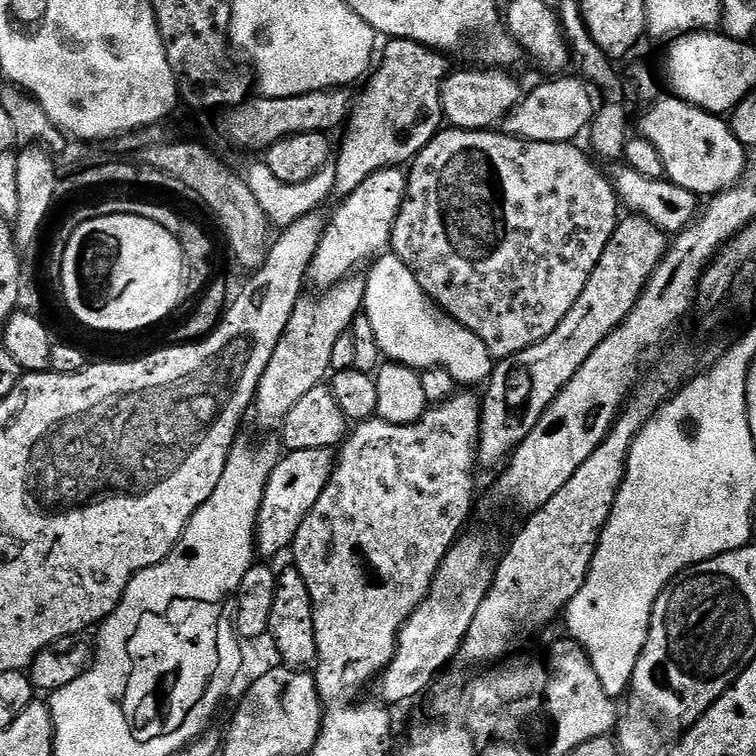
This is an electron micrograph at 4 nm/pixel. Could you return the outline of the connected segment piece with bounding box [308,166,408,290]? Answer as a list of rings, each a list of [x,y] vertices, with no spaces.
[[[403,167],[383,168],[370,174],[370,178],[366,178],[362,182],[362,186],[358,186],[358,190],[354,190],[354,194],[343,197],[339,201],[340,209],[333,214],[332,220],[330,216],[330,219],[325,223],[324,233],[318,242],[318,250],[314,254],[311,266],[308,267],[308,280],[311,287],[313,284],[314,287],[320,288],[316,290],[327,290],[335,284],[341,284],[343,280],[349,279],[355,273],[352,272],[355,268],[362,267],[361,269],[363,269],[391,245],[392,228],[396,224],[407,189],[408,178]]]

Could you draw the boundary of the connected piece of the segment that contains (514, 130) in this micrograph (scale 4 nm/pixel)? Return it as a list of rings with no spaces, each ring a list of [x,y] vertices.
[[[561,74],[545,81],[545,84],[538,85],[529,96],[528,93],[521,95],[514,110],[510,110],[508,117],[502,121],[503,135],[530,142],[566,144],[575,141],[575,136],[591,125],[594,104],[588,101],[589,85],[579,75]]]

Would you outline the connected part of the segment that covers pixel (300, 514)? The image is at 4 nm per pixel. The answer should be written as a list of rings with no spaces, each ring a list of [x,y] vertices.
[[[330,448],[288,452],[277,459],[266,482],[262,506],[256,519],[256,546],[261,557],[276,556],[291,549],[298,526],[302,526],[306,514],[314,510],[314,502],[318,502],[322,490],[326,490],[326,482],[330,482],[335,467],[336,456]]]

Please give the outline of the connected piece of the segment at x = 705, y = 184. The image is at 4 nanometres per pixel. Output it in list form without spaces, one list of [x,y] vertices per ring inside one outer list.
[[[671,94],[665,96],[665,100],[652,105],[649,103],[643,109],[644,117],[641,118],[638,128],[639,135],[645,136],[658,150],[658,154],[662,154],[665,177],[673,184],[690,190],[698,198],[711,198],[717,192],[725,192],[733,184],[740,183],[746,167],[746,149],[738,142],[738,138],[734,138],[729,121],[701,108],[694,108],[685,100],[677,100]]]

